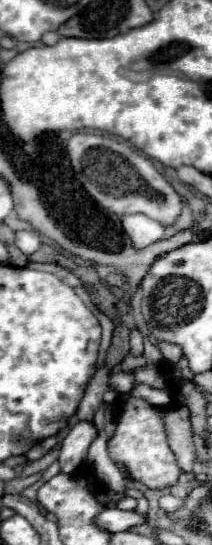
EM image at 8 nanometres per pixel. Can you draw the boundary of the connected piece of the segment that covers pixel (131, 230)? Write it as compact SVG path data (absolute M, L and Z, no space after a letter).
M146 215L122 217L122 227L136 249L144 249L164 239L164 227Z

